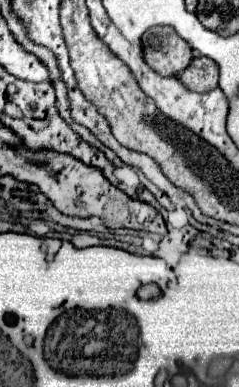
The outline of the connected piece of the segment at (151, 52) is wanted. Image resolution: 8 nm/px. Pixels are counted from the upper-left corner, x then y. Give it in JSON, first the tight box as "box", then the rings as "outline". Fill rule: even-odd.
{"box":[142,27,192,77],"outline":[[[152,27],[142,35],[144,61],[162,77],[184,71],[192,61],[190,45],[172,27]]]}

